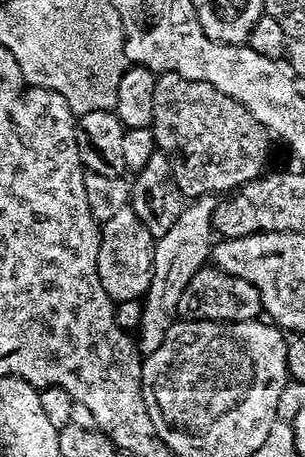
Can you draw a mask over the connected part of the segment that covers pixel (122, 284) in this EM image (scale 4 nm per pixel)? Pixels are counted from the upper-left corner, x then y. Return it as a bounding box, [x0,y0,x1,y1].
[97,204,155,303]

